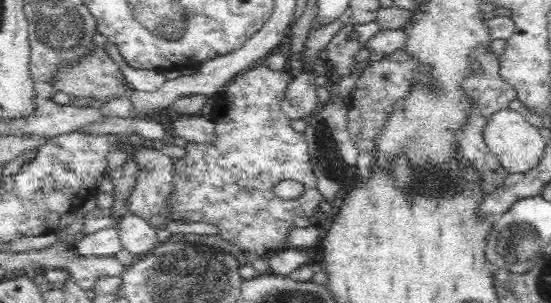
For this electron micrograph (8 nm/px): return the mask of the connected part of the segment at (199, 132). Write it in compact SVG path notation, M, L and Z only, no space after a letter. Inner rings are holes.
M195 115L192 117L180 117L171 121L174 136L196 144L214 144L216 139L215 127L212 119Z

